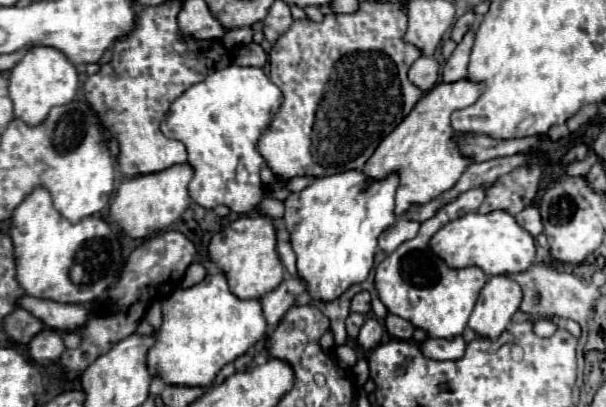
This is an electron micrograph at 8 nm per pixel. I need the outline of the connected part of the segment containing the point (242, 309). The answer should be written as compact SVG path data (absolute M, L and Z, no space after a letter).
M216 273L216 275L206 275L198 285L194 285L194 287L190 287L190 289L176 289L174 293L170 293L164 301L162 301L162 325L160 325L160 329L158 329L158 333L156 333L156 343L152 345L152 349L148 351L148 359L146 359L146 363L148 363L148 369L150 369L150 373L154 375L154 377L160 377L166 385L184 385L184 387L208 387L208 385L212 385L214 383L214 379L216 379L216 373L226 365L226 363L232 363L236 357L240 357L240 355L244 355L246 351L248 351L248 347L252 345L252 343L256 343L256 341L260 341L262 337L266 335L266 321L264 321L264 315L262 315L262 307L260 307L260 301L256 301L256 299L250 299L250 301L242 301L242 299L238 299L238 297L234 297L232 293L230 293L230 289L228 289L228 283L226 283L226 277L224 277L224 273Z

